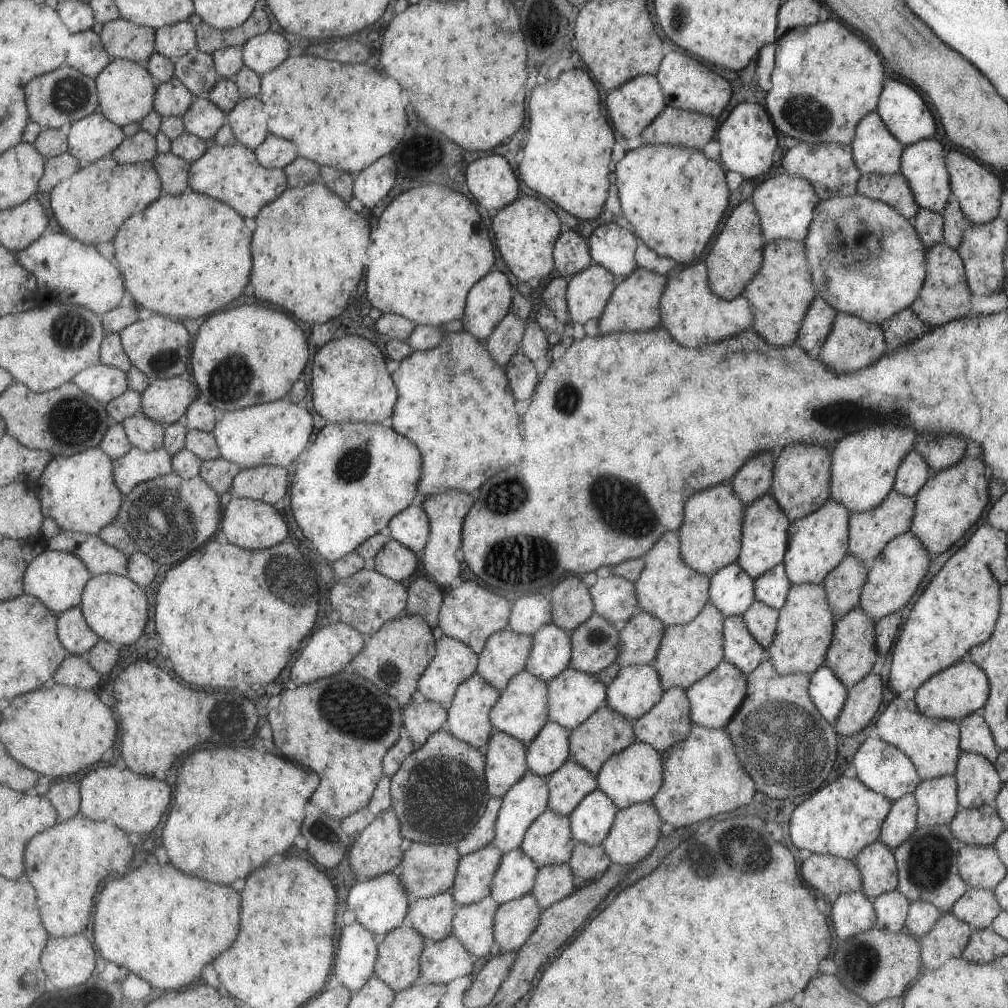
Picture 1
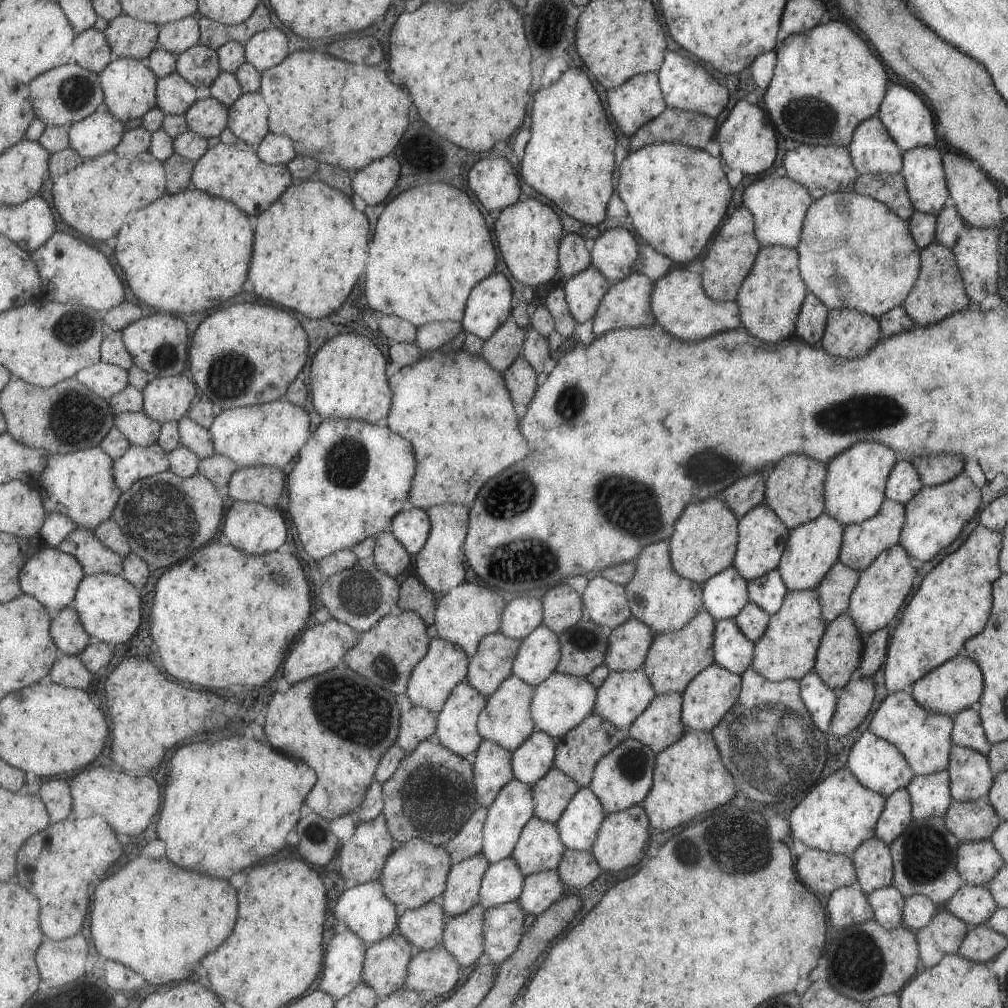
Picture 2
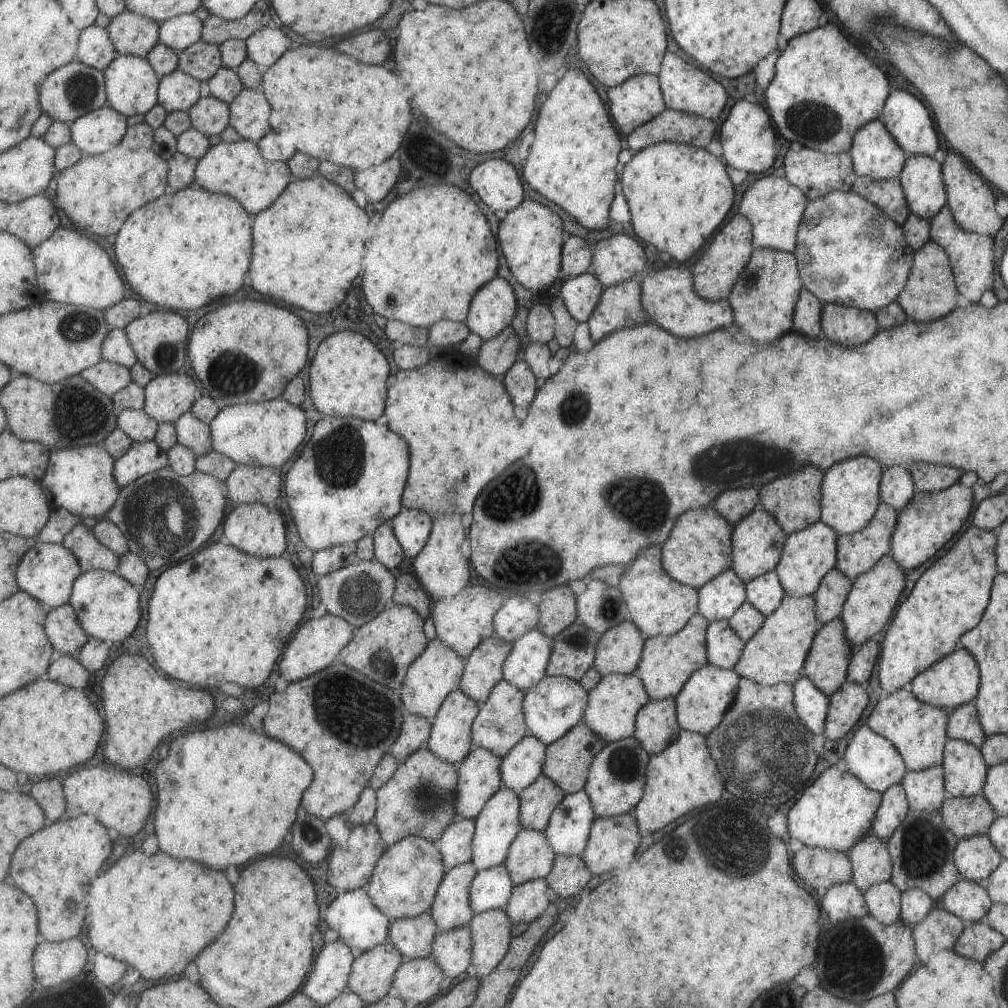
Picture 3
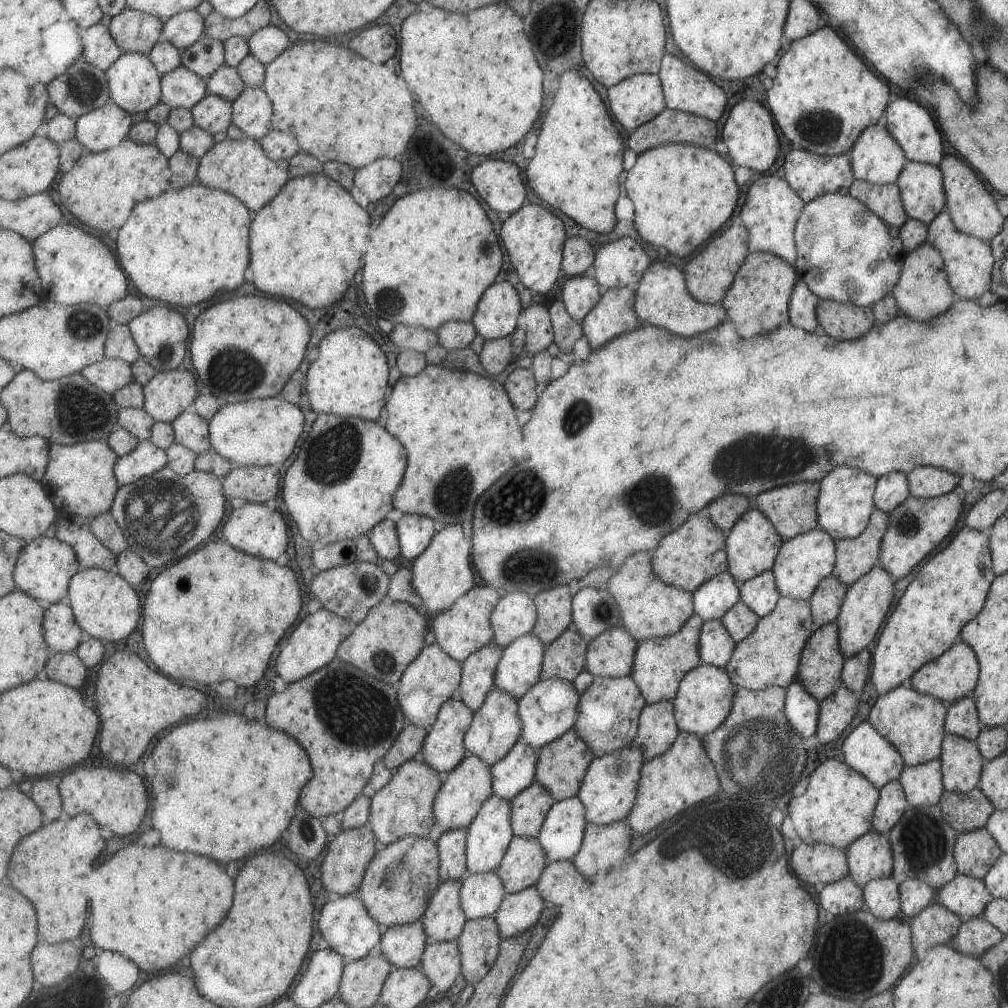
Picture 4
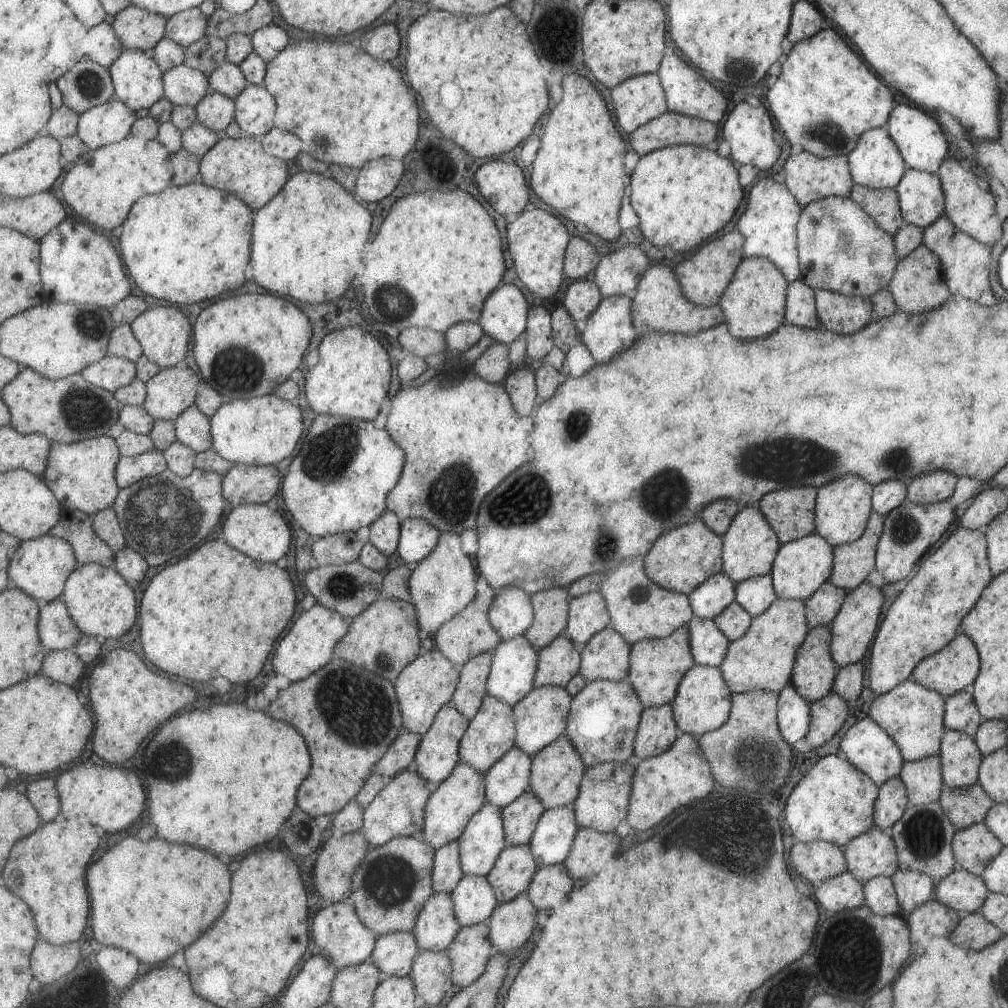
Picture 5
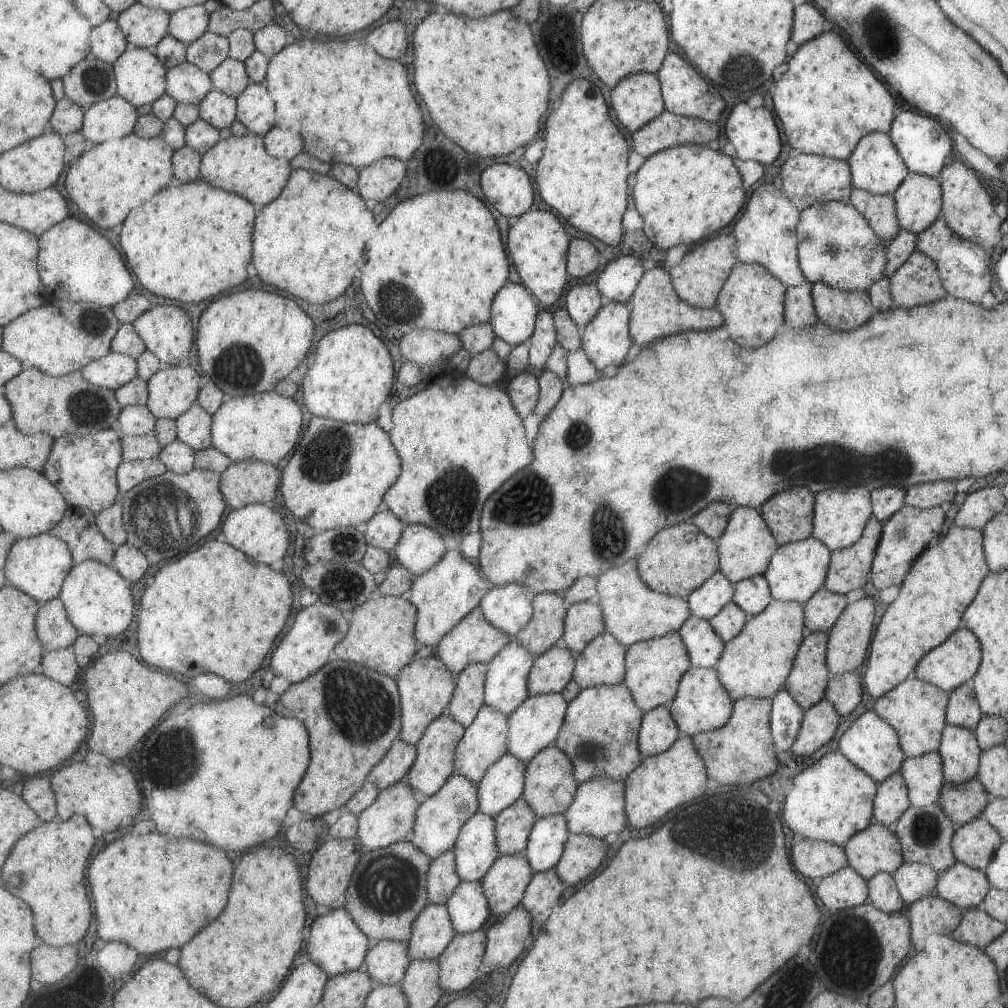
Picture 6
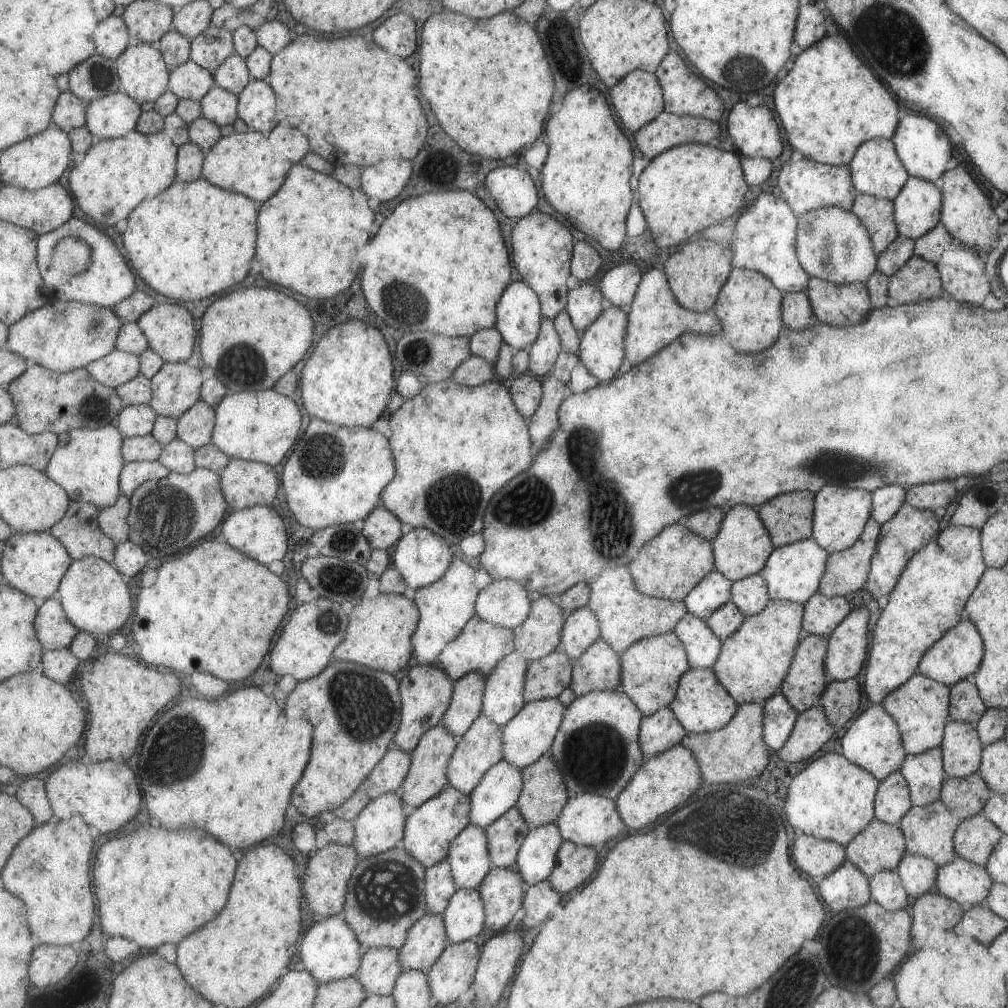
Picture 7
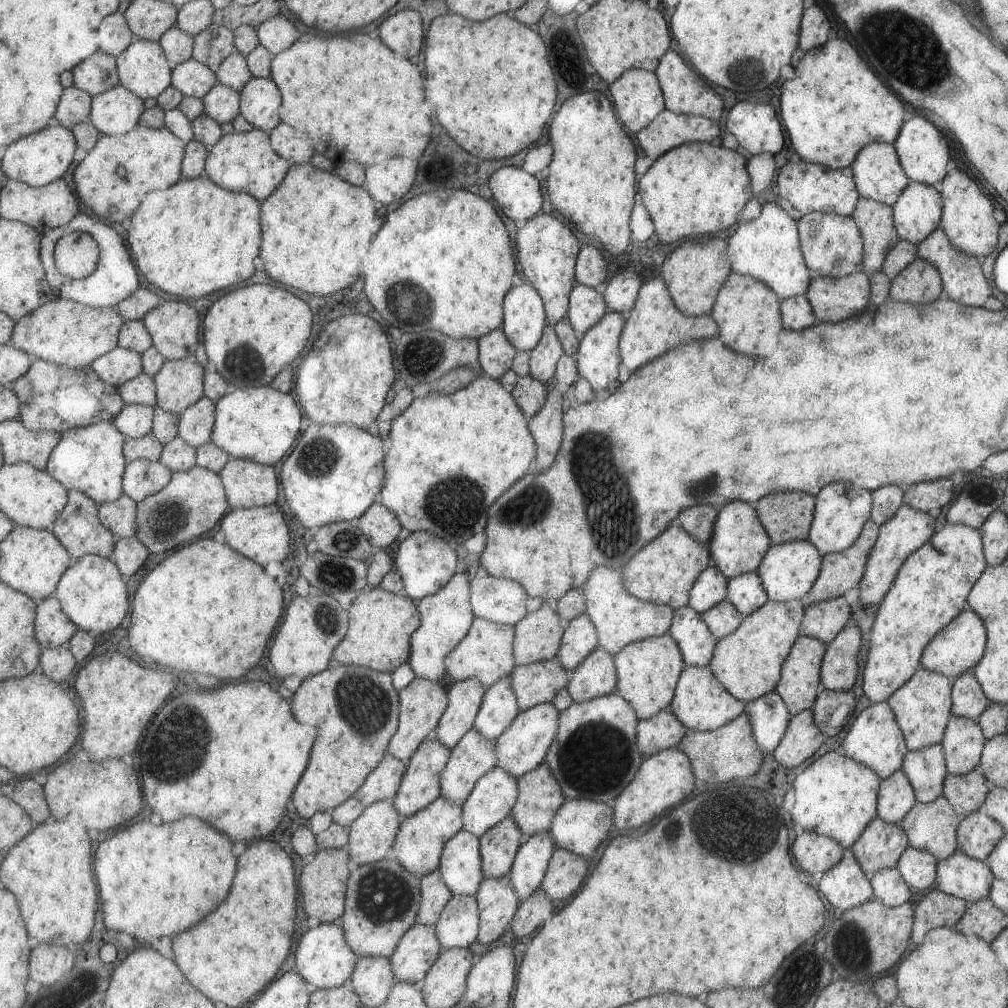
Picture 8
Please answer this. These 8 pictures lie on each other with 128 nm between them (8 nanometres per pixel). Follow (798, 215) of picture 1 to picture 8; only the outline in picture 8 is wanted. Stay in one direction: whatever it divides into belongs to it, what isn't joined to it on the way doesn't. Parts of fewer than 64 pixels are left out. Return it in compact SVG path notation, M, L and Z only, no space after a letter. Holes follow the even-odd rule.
M773 200L761 201L761 206L757 218L749 221L737 220L737 228L725 240L728 244L730 269L737 274L760 280L779 300L804 295L812 274L805 266L799 248L796 221Z

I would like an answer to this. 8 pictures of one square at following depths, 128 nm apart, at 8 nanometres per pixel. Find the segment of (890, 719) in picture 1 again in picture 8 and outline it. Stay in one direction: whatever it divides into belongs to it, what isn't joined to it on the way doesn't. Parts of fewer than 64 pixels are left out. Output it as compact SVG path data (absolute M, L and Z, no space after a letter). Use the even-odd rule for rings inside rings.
M919 667L889 698L887 704L901 729L907 751L916 751L941 742L951 715L951 680Z

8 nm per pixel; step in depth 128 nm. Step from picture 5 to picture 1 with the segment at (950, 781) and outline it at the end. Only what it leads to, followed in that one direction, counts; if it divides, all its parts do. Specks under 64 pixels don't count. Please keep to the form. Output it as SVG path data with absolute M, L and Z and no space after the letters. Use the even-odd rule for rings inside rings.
M961 751L957 757L956 797L961 809L993 805L1002 782L995 767L983 756Z

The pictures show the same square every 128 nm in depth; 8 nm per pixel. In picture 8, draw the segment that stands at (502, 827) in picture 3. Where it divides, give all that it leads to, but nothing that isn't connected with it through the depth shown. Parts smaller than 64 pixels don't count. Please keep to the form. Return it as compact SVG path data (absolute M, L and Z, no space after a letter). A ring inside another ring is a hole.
M464 828L447 842L439 869L455 895L476 896L486 880L481 838Z

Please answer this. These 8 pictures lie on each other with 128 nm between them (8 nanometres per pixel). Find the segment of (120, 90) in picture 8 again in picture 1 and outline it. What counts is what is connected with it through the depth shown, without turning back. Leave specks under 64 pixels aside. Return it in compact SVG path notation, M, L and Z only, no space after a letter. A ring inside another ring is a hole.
M95 112L67 128L69 152L82 163L111 156L126 140L122 126L111 122L103 112Z

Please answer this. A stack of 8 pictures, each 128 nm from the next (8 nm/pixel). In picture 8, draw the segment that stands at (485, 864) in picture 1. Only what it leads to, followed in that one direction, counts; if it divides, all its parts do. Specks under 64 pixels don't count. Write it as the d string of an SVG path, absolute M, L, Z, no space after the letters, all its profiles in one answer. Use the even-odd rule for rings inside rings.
M417 923L403 935L391 957L396 980L422 985L443 950L437 926Z

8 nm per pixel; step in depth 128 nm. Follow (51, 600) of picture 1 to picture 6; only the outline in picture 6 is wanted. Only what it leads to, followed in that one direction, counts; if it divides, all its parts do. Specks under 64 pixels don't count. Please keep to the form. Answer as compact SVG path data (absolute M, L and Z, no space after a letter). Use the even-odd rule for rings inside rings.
M43 533L17 539L6 562L6 575L9 584L19 587L25 594L44 604L60 598L64 582L74 565L74 554L67 542L51 533Z

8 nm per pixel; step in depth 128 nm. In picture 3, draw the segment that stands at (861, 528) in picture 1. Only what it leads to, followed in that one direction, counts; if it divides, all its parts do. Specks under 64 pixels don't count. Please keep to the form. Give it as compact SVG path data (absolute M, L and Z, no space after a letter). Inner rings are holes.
M879 503L871 520L861 529L851 534L839 535L836 538L836 570L853 580L870 570L879 558L890 552L890 538L894 531L897 511L886 504Z

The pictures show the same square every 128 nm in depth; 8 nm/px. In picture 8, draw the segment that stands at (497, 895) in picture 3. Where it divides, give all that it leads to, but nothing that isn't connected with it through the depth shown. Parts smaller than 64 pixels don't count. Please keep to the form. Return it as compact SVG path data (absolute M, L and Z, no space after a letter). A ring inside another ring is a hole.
M454 895L436 924L446 949L467 948L480 933L481 910L475 895Z

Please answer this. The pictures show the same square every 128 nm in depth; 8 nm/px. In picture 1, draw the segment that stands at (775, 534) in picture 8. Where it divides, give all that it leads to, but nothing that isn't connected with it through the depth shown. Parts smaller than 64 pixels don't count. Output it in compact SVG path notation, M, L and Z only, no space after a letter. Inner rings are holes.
M787 443L774 455L774 467L772 470L771 496L778 502L781 510L789 520L804 517L811 511L818 509L830 497L830 447L825 448L819 443Z

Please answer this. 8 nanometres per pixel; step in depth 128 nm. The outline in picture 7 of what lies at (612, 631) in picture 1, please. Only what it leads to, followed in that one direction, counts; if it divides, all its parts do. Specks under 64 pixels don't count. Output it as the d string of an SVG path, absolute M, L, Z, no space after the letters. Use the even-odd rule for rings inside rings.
M562 649L530 662L526 676L526 702L558 697L572 685L573 660Z

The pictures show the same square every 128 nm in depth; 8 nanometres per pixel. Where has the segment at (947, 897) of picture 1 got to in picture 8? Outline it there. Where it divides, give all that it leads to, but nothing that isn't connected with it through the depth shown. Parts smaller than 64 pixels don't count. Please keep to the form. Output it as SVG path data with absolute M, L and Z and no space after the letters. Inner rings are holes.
M939 795L930 803L915 803L899 821L900 827L908 838L908 846L927 851L937 861L942 861L957 852L956 828L961 817L951 808L943 795Z

